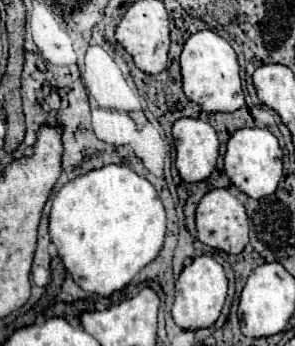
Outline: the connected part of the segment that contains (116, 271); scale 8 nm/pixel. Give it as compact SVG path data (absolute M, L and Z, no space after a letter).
M106 165L68 181L58 191L50 209L48 233L74 283L88 293L110 297L114 291L124 289L140 269L154 261L164 243L166 213L154 185L148 179L136 175L128 165Z

